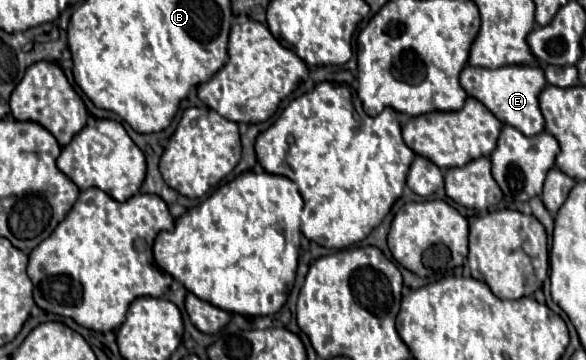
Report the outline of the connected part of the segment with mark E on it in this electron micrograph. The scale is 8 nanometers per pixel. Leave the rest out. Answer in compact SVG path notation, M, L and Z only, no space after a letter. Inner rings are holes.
M465 66L461 72L461 86L467 96L477 98L481 104L485 104L499 122L519 128L519 132L523 132L525 136L535 136L545 130L545 120L539 110L539 94L547 86L547 82L541 68L503 66L497 70L489 70Z

